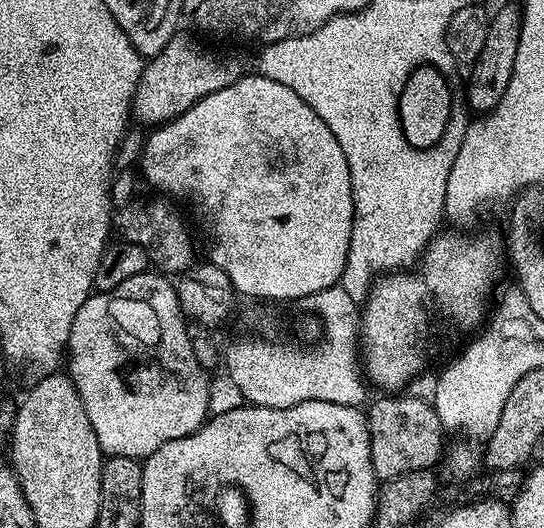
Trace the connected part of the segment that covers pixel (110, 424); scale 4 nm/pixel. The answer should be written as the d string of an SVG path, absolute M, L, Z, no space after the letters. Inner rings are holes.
M158 271L132 275L107 293L95 292L72 319L68 346L68 375L88 411L88 423L96 431L106 457L151 457L164 443L192 435L208 420L209 385L207 370L196 363L186 330L188 321L178 302L177 288L169 276Z

